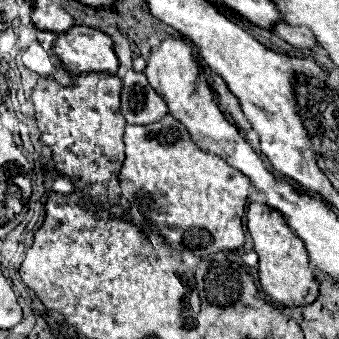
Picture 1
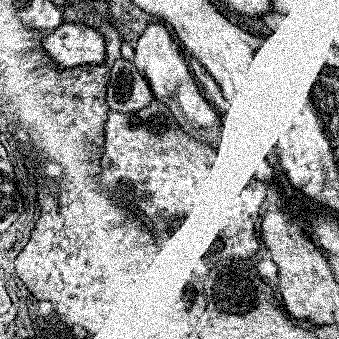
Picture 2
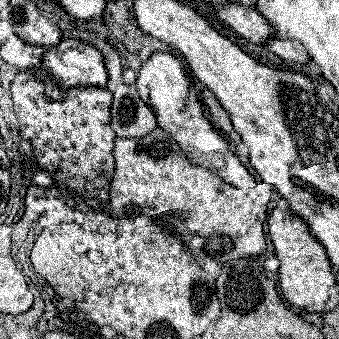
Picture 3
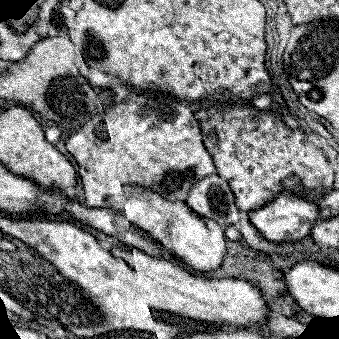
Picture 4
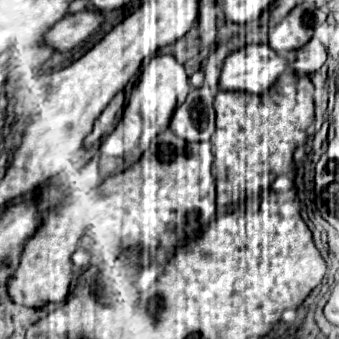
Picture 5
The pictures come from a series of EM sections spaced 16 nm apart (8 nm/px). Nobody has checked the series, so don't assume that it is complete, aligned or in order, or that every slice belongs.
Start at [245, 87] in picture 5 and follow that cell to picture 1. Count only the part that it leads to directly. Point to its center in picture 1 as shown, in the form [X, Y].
[83, 50]

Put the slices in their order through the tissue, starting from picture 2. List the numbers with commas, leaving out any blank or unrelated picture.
2, 5, 4, 3, 1

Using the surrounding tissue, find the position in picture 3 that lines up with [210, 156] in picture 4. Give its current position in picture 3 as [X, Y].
[113, 154]

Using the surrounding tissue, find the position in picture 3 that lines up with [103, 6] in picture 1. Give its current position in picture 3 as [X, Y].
[93, 20]

